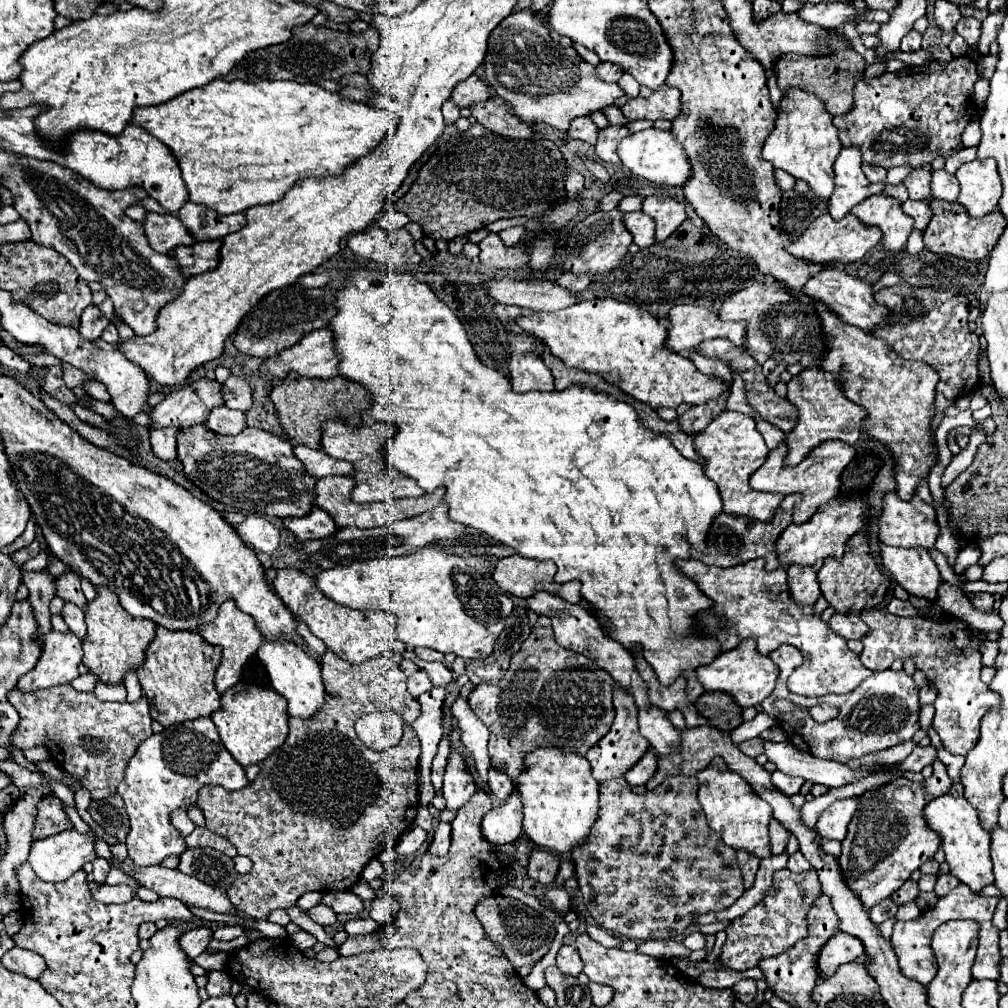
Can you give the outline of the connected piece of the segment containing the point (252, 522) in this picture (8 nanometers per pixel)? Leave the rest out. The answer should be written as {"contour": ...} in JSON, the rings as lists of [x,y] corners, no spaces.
{"contour":[[[260,514],[246,516],[246,520],[238,526],[234,526],[234,530],[242,538],[242,542],[246,542],[256,552],[270,554],[276,550],[276,546],[280,542],[280,532],[276,530],[276,526]]]}

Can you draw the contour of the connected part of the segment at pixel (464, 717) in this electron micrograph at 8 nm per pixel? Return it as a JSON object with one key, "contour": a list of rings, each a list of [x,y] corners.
{"contour":[[[462,696],[450,706],[450,712],[460,722],[462,746],[466,748],[466,752],[472,754],[478,776],[480,776],[482,782],[486,782],[488,780],[488,768],[490,768],[490,756],[488,756],[488,750],[486,750],[488,728],[476,718],[476,714],[468,708],[466,698],[462,698]]]}

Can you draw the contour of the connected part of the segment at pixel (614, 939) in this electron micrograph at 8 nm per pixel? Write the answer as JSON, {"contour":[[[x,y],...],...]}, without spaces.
{"contour":[[[588,925],[587,926],[588,935],[600,942],[606,948],[619,948],[621,940],[618,936],[610,934],[610,932],[598,927],[597,925]]]}

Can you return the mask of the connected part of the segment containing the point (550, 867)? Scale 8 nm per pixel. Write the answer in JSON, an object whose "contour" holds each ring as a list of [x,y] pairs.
{"contour":[[[534,848],[532,850],[532,856],[530,856],[530,864],[528,864],[528,876],[540,884],[552,884],[556,872],[558,872],[558,856],[546,852],[546,850],[540,850],[540,848]]]}

